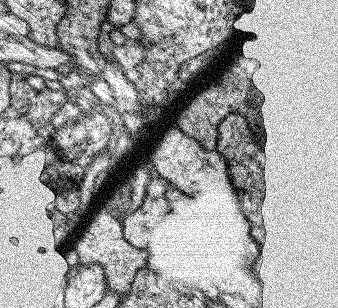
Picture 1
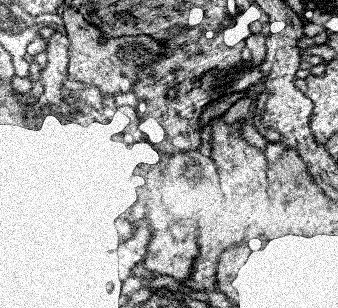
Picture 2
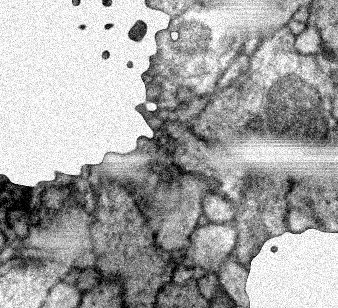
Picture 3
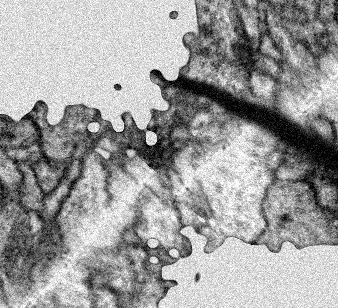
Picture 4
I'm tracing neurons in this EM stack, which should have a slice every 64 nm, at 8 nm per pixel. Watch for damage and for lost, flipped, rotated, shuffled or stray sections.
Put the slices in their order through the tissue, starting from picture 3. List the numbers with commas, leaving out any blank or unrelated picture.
3, 1, 2, 4

